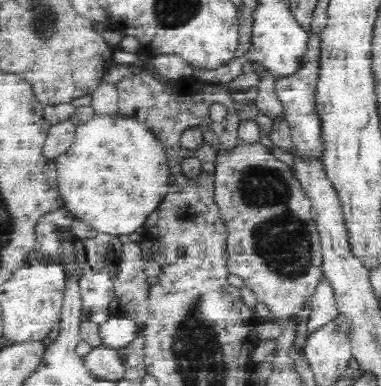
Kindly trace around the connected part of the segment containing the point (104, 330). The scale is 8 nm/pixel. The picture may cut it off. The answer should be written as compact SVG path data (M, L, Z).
M110 316L98 324L100 347L110 350L124 348L133 338L135 325L128 318Z

